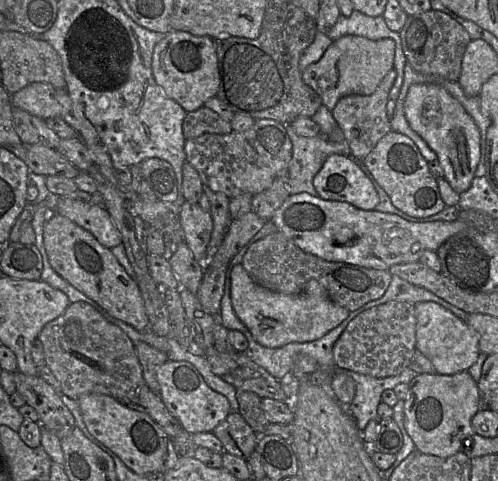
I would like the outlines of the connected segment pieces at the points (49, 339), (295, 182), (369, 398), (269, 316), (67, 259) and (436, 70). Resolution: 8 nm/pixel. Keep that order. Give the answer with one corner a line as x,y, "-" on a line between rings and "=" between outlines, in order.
84,301
70,303
60,316
43,326
37,338
43,344
46,365
60,383
60,392
74,400
83,394
112,396
127,407
148,414
170,438
184,429
169,412
160,395
155,394
145,382
133,341
90,304
=
282,123
292,142
292,159
289,166
289,194
308,193
318,196
313,185
315,175
331,154
351,156
348,144
334,142
318,135
304,137
296,133
291,123
=
410,368
404,369
397,376
385,378
374,378
345,369
337,369
336,373
339,372
346,373
356,383
354,399
347,408
361,432
370,420
376,420
378,423
381,420
377,414
377,407
382,402
382,393
385,390
393,390
399,384
409,384
418,375
=
237,264
231,271
231,302
236,315
250,330
253,338
260,345
268,348
279,348
293,342
302,343
318,340
340,325
350,313
344,307
331,301
317,280
308,281
299,294
283,294
258,285
248,275
242,264
=
54,214
45,223
43,239
50,265
59,276
136,330
143,331
149,326
137,282
127,274
111,250
101,245
89,231
=
430,9
420,14
408,15
399,34
407,62
415,71
449,81
459,80
463,56
471,41
469,33
460,23
444,12

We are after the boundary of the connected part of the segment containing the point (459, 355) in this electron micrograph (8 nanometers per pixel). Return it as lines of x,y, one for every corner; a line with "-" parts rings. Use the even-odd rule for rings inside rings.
420,302
414,307
416,317
416,350
432,363
435,373
455,375
468,371
480,355
477,332
451,311
434,302

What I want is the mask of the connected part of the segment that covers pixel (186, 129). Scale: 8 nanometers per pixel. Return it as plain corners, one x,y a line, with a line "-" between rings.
206,106
187,112
183,121
183,133
186,140
203,134
229,134
232,131
229,121
222,119

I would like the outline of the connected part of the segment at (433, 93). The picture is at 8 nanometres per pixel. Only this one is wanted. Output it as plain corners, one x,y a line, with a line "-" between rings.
416,83
409,88
404,113
410,127
436,153
452,189
458,194
468,190
480,161
480,131
462,104
439,85

